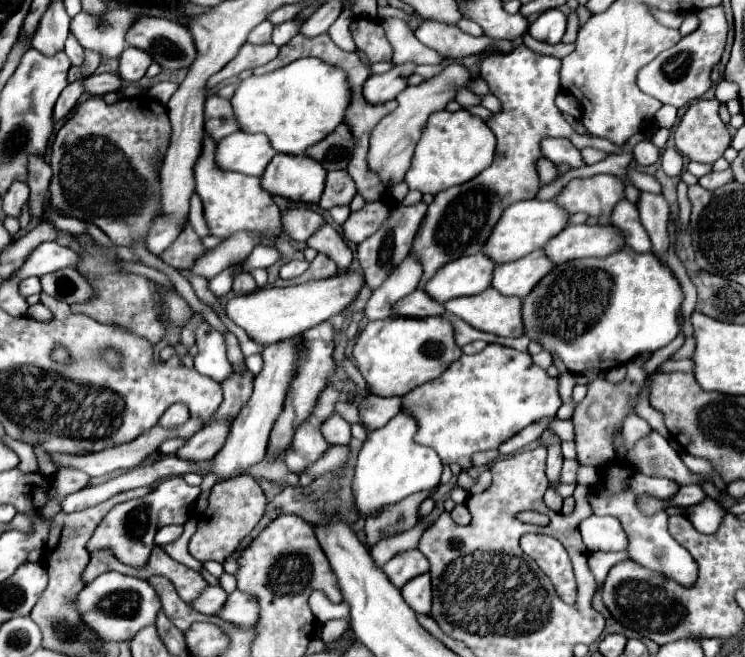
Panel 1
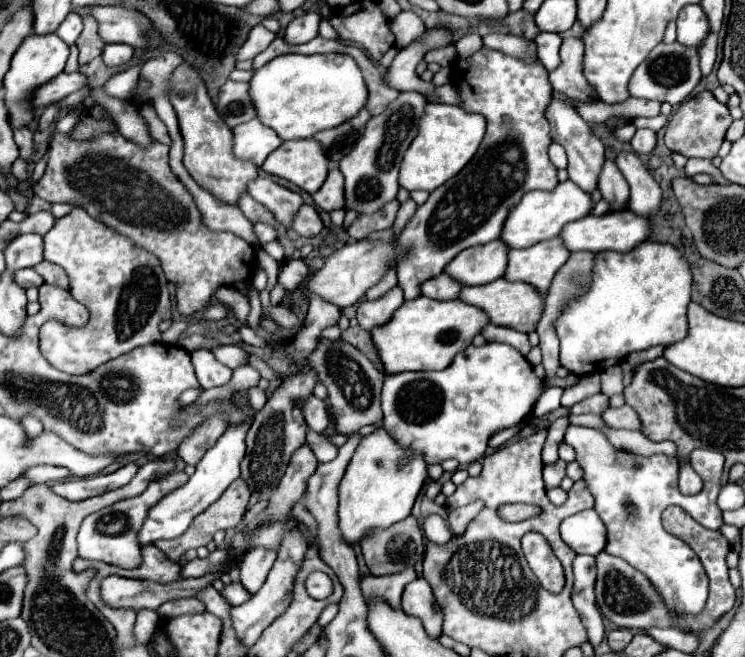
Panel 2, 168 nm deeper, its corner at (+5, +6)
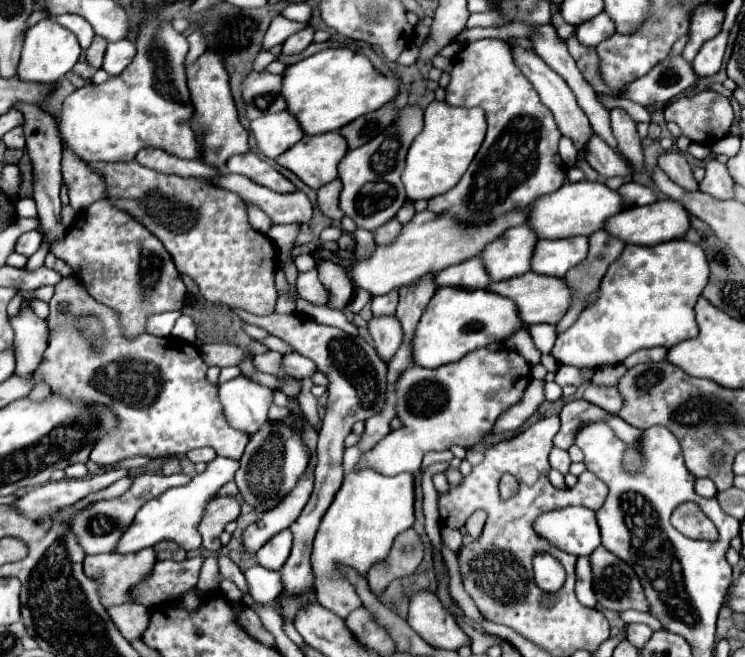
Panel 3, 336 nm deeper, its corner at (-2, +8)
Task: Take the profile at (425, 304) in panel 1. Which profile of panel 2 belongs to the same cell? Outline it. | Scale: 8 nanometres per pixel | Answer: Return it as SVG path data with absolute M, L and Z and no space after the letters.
M442 272L442 276L430 278L426 280L426 284L422 284L422 294L436 298L436 300L454 300L458 298L462 290L462 284L458 280L450 280L450 276L446 272Z

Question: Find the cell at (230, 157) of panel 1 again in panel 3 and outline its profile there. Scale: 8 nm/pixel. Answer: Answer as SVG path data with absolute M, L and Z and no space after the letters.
M287 110L253 120L251 132L257 140L257 150L265 158L277 158L305 136Z

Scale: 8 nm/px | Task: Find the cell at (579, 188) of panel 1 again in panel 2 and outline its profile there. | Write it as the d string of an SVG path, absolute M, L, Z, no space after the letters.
M552 98L548 108L546 108L546 120L550 124L550 136L552 142L564 146L568 154L568 176L574 184L578 184L582 190L592 192L598 186L598 172L602 170L604 164L604 144L600 142L598 136L592 134L590 126L582 120L582 116L576 112L576 108L566 102Z

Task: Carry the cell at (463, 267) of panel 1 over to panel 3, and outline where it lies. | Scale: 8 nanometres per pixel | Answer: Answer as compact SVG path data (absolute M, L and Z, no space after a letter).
M521 224L505 230L505 234L489 242L481 250L479 258L483 260L483 266L491 280L507 280L529 270L529 260L535 244L537 236L531 226Z

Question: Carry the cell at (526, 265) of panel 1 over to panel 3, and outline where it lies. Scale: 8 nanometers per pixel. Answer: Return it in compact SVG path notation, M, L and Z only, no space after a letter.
M573 236L563 240L539 240L533 250L531 270L545 276L563 278L565 272L587 256L587 238Z

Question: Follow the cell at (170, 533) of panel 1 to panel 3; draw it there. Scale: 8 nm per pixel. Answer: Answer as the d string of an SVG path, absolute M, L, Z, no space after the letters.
M217 456L215 460L211 460L207 464L207 470L203 474L197 474L187 486L179 486L179 488L173 488L173 490L167 490L163 496L159 496L155 500L149 500L137 512L135 522L123 534L123 538L119 540L117 552L119 554L139 552L139 550L155 546L157 542L163 542L163 540L177 542L185 550L197 550L201 546L201 534L197 530L197 522L201 522L201 514L203 514L207 502L211 502L219 494L219 490L227 482L231 482L235 478L237 466L239 466L239 460Z

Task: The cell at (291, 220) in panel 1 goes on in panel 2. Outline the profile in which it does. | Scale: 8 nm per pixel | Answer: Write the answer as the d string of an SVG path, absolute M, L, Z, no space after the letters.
M258 176L258 180L248 182L246 188L254 200L258 200L268 210L272 210L274 216L286 228L290 228L290 218L294 218L294 212L298 212L298 208L302 206L302 198L298 192L292 192L292 190L272 182L270 178L262 178L262 176Z

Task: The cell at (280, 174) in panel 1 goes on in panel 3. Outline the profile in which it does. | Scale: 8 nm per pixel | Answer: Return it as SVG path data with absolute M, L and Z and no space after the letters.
M339 132L303 136L293 148L277 158L277 164L297 174L309 188L319 190L337 178L337 164L347 152L347 142Z

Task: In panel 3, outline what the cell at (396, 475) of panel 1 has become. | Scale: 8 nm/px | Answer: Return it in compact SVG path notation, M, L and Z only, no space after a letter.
M357 470L347 474L343 486L335 494L327 514L321 520L313 542L311 564L315 572L315 596L317 602L337 614L347 618L349 612L361 606L355 588L345 580L345 576L335 568L335 562L353 566L363 576L367 570L387 556L393 538L413 526L413 504L415 504L415 476L381 476L377 470Z

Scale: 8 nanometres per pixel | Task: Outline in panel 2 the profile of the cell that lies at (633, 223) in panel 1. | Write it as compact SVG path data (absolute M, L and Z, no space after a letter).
M606 160L598 178L598 188L612 210L622 210L628 202L628 182L612 160Z

